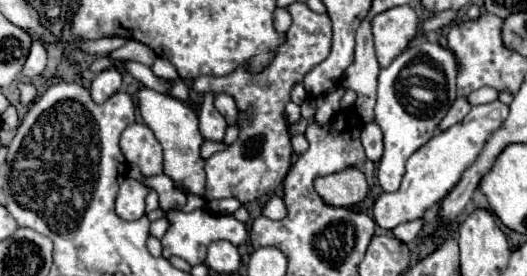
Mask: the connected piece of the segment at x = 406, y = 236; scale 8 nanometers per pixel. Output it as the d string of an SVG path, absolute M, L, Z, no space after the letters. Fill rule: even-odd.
M415 219L415 221L407 221L407 223L401 223L401 225L397 225L395 229L393 229L393 235L397 235L397 239L399 241L405 241L405 243L411 243L417 235L419 235L419 231L421 231L421 227L423 227L423 219Z

